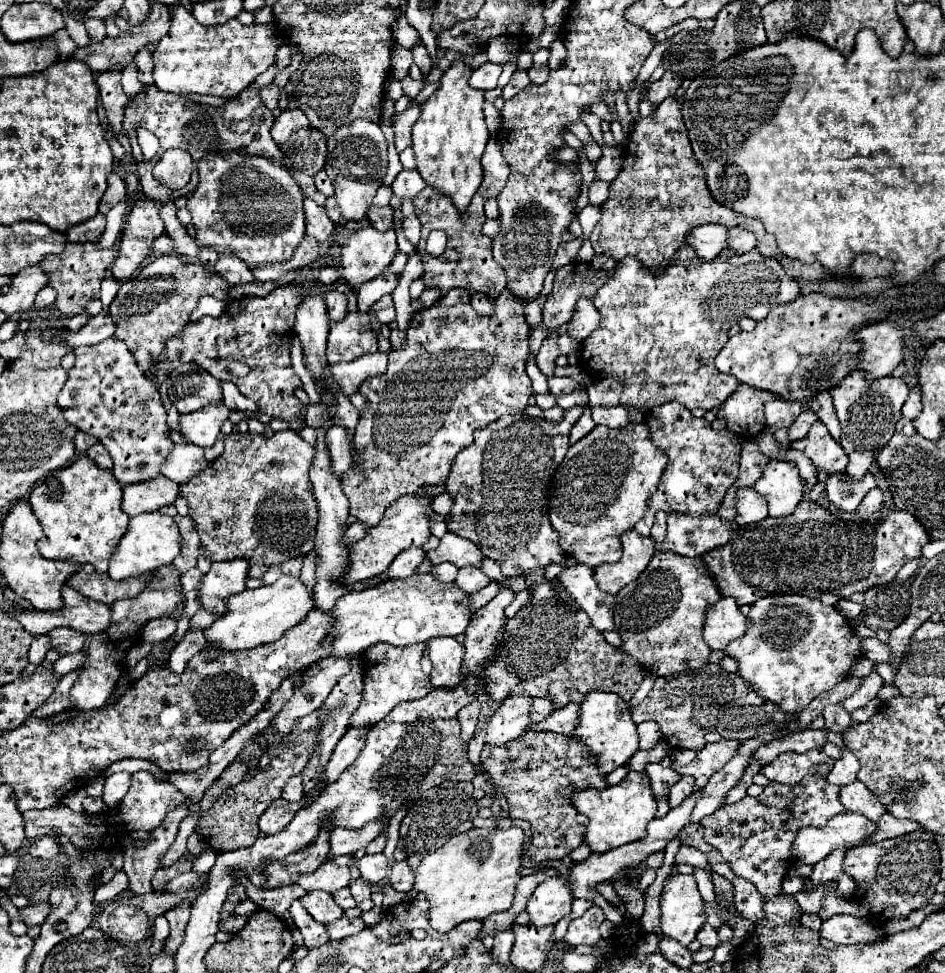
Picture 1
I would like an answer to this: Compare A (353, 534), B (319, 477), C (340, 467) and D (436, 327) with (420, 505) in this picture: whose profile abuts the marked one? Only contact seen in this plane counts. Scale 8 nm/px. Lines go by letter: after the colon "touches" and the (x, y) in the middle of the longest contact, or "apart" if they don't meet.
A: touches (360, 539)
B: touches (346, 570)
C: apart
D: touches (388, 507)

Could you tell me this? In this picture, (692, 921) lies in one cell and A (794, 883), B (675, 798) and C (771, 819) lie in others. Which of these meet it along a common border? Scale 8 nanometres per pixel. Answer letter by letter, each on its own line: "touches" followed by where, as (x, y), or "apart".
A: apart
B: apart
C: apart

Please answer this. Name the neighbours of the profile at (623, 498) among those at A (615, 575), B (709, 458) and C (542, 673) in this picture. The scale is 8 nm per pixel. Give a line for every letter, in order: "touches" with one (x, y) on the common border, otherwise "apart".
A: touches (621, 549)
B: touches (662, 471)
C: touches (547, 505)

